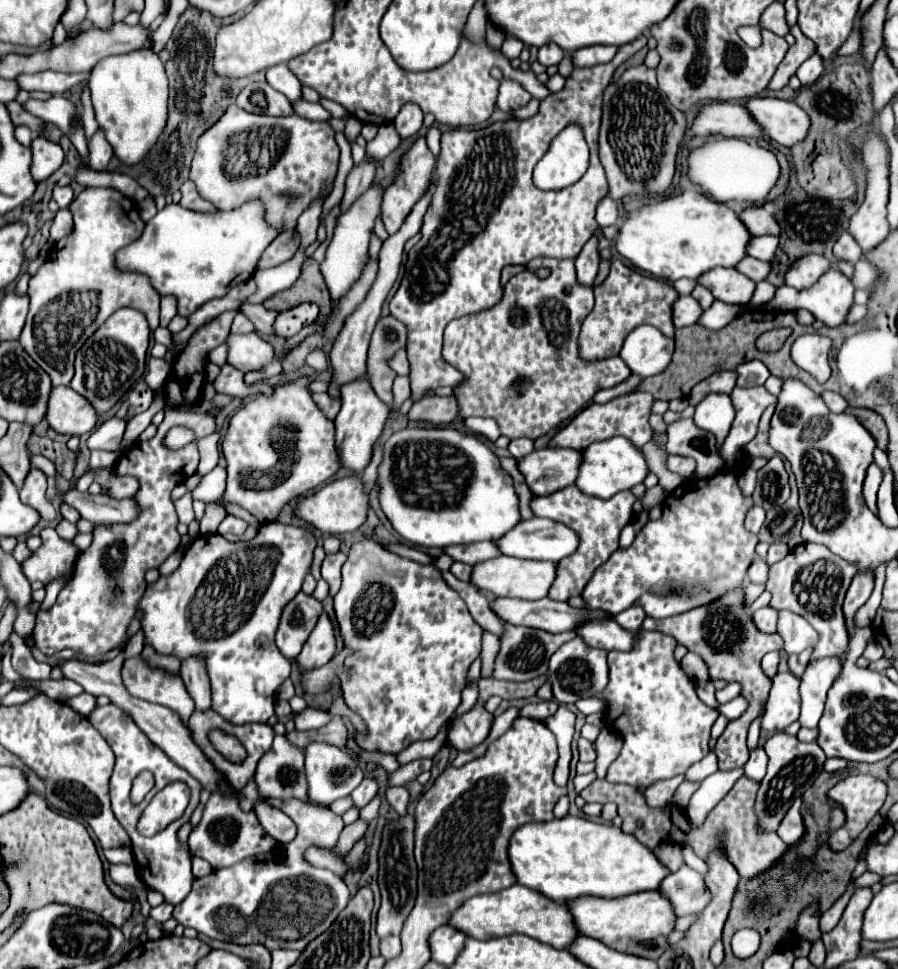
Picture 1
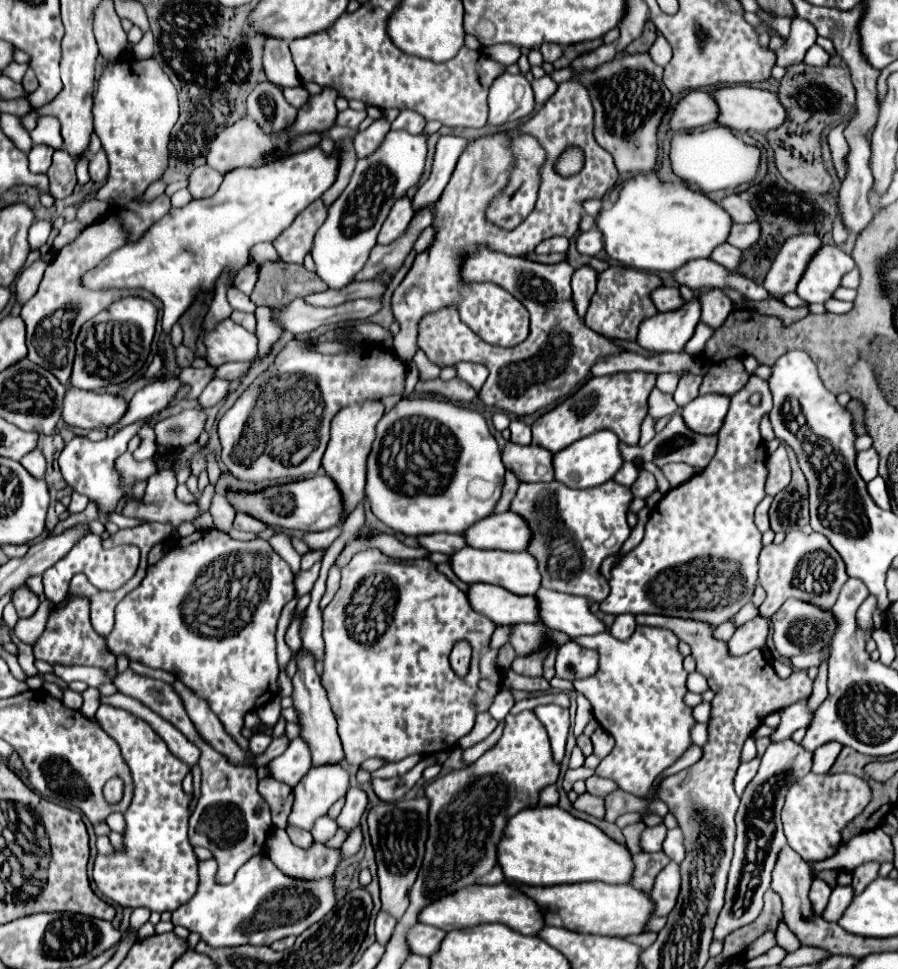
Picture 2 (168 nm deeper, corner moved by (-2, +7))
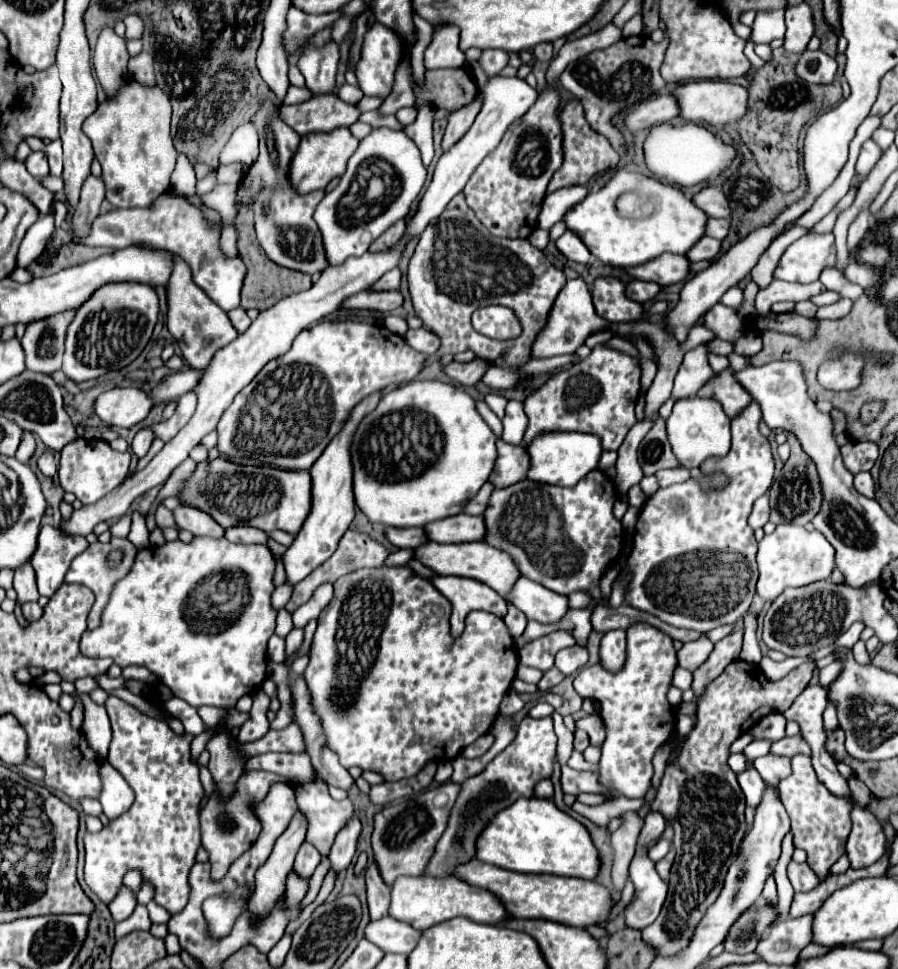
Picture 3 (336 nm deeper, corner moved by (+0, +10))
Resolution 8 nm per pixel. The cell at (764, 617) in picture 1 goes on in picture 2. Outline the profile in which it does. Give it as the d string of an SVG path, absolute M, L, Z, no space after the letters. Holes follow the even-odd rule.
M758 614L756 618L742 624L734 632L734 636L728 642L728 648L730 648L730 652L734 656L746 654L746 652L750 652L754 648L764 648L768 632L770 632L770 618L764 618L764 616Z

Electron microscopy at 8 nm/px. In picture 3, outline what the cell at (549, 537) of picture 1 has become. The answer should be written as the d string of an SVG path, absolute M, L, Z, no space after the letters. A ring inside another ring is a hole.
M458 513L454 517L444 517L442 521L432 521L422 527L426 537L436 543L466 543L480 541L486 533L482 517L472 517Z

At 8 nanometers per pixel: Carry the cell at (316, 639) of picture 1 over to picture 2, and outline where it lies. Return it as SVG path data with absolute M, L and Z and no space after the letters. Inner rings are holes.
M302 648L298 652L298 672L292 678L294 684L294 708L300 714L300 726L302 726L302 738L308 742L310 750L312 750L312 764L320 766L320 764L328 764L328 762L340 762L344 760L344 752L342 752L342 744L336 732L336 718L332 712L332 706L328 704L324 686L320 684L320 676L314 670L316 658L310 650Z

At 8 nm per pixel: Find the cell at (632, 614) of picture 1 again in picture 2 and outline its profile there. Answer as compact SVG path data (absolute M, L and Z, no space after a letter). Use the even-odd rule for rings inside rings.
M620 614L616 616L614 626L610 628L610 634L618 640L628 640L636 628L636 616L634 614Z

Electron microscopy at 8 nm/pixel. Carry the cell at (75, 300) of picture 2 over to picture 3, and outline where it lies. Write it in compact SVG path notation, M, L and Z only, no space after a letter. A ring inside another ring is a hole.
M64 311L44 321L30 323L22 337L22 349L26 355L26 369L36 373L54 373L62 365L64 337L74 311Z

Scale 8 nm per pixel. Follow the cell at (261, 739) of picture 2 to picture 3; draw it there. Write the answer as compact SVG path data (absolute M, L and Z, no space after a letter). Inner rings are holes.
M262 689L256 691L252 697L254 697L254 705L250 709L250 717L238 729L238 735L236 735L236 741L240 741L240 743L256 741L256 739L264 737L266 731L270 729L268 727L268 719L266 719L266 711L268 711L268 705L270 705L270 697Z

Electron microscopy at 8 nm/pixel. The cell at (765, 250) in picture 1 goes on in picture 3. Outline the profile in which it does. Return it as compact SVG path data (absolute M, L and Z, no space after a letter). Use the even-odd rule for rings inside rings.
M708 217L706 219L706 235L708 237L714 237L714 239L724 239L728 235L728 219L714 219L714 217Z

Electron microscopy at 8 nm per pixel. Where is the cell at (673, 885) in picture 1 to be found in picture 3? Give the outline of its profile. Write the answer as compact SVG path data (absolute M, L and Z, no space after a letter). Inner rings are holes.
M640 849L630 863L630 879L634 883L634 899L626 907L624 923L630 929L644 929L658 917L668 885L660 879L654 863Z

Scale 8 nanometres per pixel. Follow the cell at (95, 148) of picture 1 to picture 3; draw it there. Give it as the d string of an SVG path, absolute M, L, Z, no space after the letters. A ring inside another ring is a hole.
M90 175L86 179L86 183L82 185L80 201L72 213L74 235L78 239L86 237L86 229L90 229L90 221L94 221L94 217L100 215L100 203L102 201L104 201L104 181Z

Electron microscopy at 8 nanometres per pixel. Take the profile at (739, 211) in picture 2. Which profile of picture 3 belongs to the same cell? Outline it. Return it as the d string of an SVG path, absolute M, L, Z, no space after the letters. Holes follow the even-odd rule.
M702 187L698 193L692 195L694 205L698 205L698 209L706 211L708 217L730 217L730 207L728 201L724 197L724 193L716 187Z

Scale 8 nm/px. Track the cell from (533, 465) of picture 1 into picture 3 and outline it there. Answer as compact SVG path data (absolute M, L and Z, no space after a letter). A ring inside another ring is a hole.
M498 441L496 449L498 449L498 457L494 463L494 473L490 475L490 483L498 489L526 479L526 471L530 467L526 449L522 445L516 447L504 441Z

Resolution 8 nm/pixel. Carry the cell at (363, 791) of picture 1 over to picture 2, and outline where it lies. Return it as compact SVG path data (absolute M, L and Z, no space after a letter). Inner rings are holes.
M352 786L348 790L348 794L346 794L346 804L344 804L344 808L342 808L342 812L340 812L338 820L336 820L338 826L346 828L350 832L360 822L366 806L368 806L366 792L362 788L358 788L358 786Z

